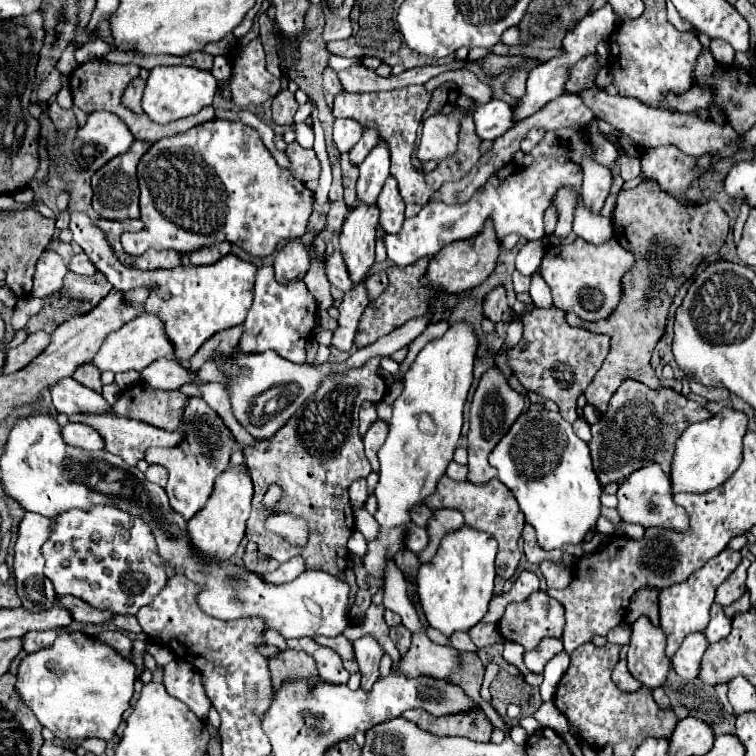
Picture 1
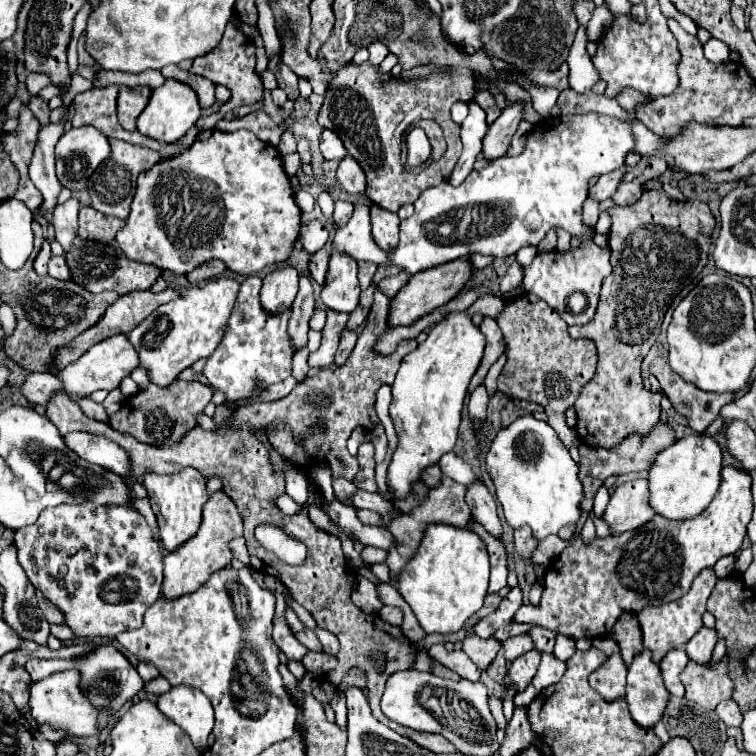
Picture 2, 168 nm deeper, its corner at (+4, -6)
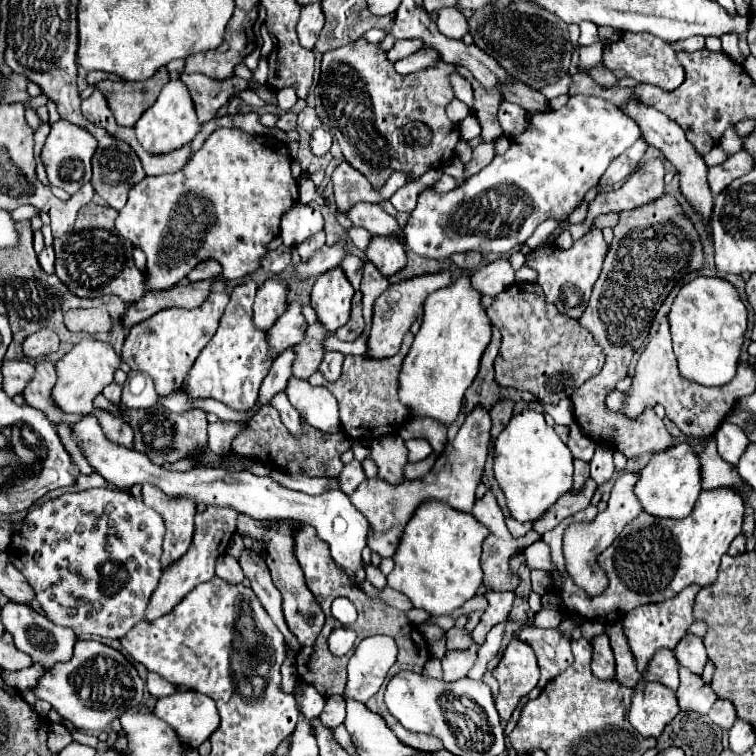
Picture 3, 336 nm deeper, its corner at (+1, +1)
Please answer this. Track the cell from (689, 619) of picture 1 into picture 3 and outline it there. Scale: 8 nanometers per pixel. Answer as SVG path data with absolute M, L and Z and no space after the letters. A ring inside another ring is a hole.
M689 585L675 599L667 599L663 603L653 603L653 605L641 605L641 607L637 607L637 609L623 615L621 623L625 627L629 647L631 647L633 655L635 655L637 669L641 673L645 673L647 663L651 661L651 657L655 655L657 649L661 649L661 647L673 649L675 643L679 643L679 639L683 639L687 629L693 625L693 621L695 621L693 619L693 605L695 605L695 595L699 591L701 591L699 585Z

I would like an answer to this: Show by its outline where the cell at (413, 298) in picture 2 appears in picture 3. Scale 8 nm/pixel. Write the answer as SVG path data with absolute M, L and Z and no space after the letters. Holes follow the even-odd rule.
M443 269L439 273L427 273L411 279L403 279L395 285L389 285L387 291L381 293L381 297L375 301L373 309L373 327L369 331L369 357L383 359L391 357L399 351L403 335L411 329L411 325L423 315L423 303L427 295L431 295L437 289L443 289L451 285L451 271Z

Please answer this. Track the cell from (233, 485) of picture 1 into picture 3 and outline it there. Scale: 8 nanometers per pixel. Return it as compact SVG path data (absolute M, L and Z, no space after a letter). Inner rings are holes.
M207 507L205 511L195 515L195 535L193 535L193 543L187 551L187 555L183 555L183 559L177 559L175 563L171 563L169 567L163 569L163 577L159 581L159 587L155 589L155 593L151 595L145 619L157 619L165 613L169 613L191 589L195 589L199 583L209 581L215 575L215 561L219 555L227 553L229 541L237 531L237 511L231 511L229 507Z

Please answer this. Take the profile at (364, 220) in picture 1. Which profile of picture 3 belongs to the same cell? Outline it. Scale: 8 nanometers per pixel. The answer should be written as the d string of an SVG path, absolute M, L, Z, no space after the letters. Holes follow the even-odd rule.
M333 267L317 277L311 291L311 305L327 331L333 333L347 323L353 293L355 289L341 267Z

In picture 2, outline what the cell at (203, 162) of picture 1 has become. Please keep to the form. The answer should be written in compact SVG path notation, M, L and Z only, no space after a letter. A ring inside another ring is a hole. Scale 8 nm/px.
M202 130L198 136L196 136L196 142L190 146L188 154L180 154L176 158L170 158L170 160L164 160L164 162L158 162L152 166L152 170L144 172L140 178L138 178L138 188L136 188L136 194L134 194L134 200L132 200L132 206L130 206L130 216L126 218L126 224L118 230L116 234L116 242L120 244L120 248L124 250L124 254L136 262L142 262L142 264L152 264L152 266L158 266L160 270L168 270L172 274L188 274L192 272L196 266L208 262L208 260L222 260L232 272L236 274L254 274L254 272L260 272L264 266L270 266L270 264L278 264L278 262L284 262L288 258L288 254L292 252L294 244L296 244L296 238L298 238L298 228L300 228L300 208L296 206L294 202L294 188L290 184L290 178L288 174L284 172L284 166L282 166L282 158L280 158L280 152L270 146L270 144L264 144L260 142L250 130L236 130L236 132L220 132L220 130Z

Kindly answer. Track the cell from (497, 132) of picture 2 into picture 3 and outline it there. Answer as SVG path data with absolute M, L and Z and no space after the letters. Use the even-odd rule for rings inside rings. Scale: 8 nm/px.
M481 141L475 149L473 149L473 159L465 165L465 175L473 175L477 171L481 171L485 165L489 165L495 157L495 141Z

